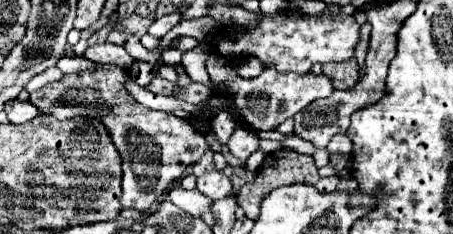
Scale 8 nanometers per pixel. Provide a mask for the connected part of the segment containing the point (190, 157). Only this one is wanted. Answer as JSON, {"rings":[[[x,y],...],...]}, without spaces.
{"rings":[[[97,66],[99,68],[93,72],[67,74],[63,80],[43,86],[31,94],[31,102],[43,114],[51,114],[57,120],[73,116],[101,120],[123,158],[121,206],[149,214],[151,206],[163,198],[169,184],[181,180],[187,166],[195,164],[203,156],[207,142],[187,120],[181,120],[169,112],[147,110],[137,102],[127,102],[129,92],[123,88],[123,82],[129,78],[127,70],[119,66]]]}

